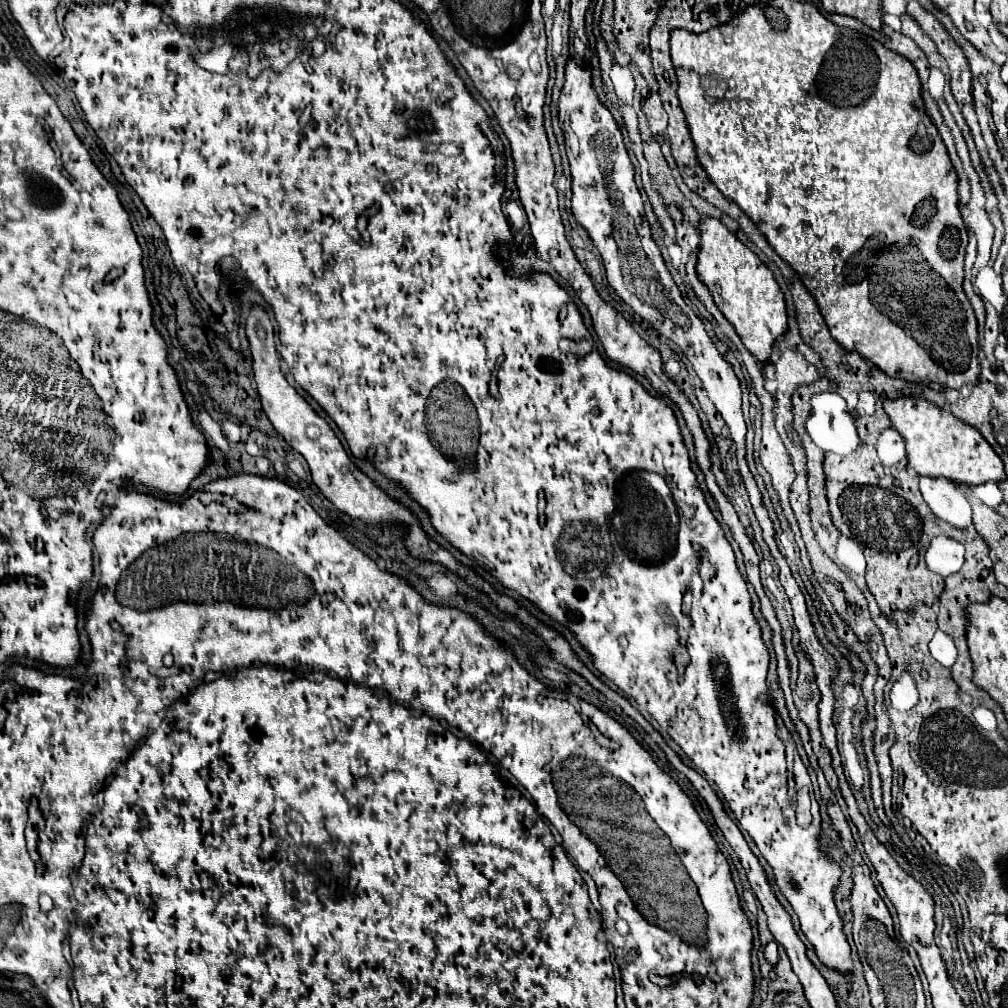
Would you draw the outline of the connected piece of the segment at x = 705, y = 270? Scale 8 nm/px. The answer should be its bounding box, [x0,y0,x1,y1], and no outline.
[698,218,788,364]

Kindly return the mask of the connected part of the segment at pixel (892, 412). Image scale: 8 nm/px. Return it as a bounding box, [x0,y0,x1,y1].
[884,396,1006,484]

